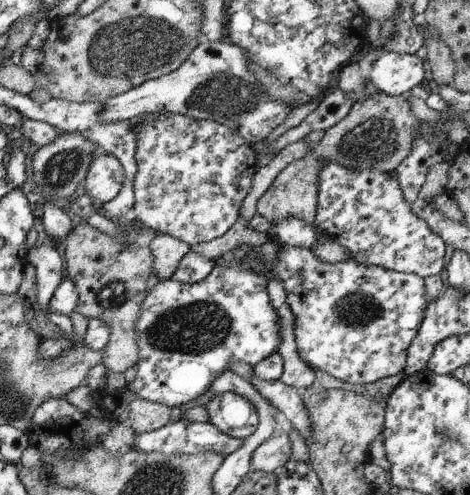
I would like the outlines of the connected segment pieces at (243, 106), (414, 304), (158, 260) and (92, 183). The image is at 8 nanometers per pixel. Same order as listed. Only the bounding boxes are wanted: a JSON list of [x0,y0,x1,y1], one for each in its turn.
[[102,40,292,144],[214,244,430,384],[153,233,190,279],[84,150,127,204]]

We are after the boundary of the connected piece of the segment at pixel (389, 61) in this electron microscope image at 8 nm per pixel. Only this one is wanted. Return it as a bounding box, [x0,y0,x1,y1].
[368,51,426,95]

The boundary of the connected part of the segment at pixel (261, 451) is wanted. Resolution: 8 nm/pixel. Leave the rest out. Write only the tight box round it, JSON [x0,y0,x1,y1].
[251,433,292,472]

